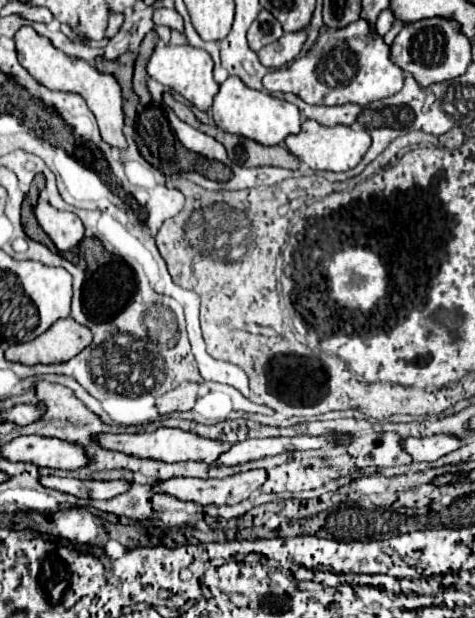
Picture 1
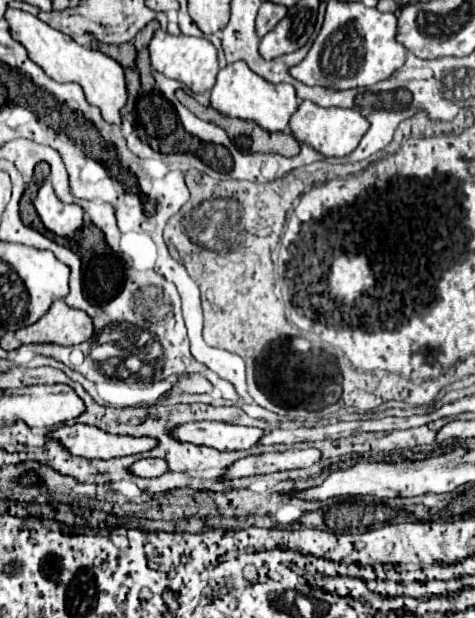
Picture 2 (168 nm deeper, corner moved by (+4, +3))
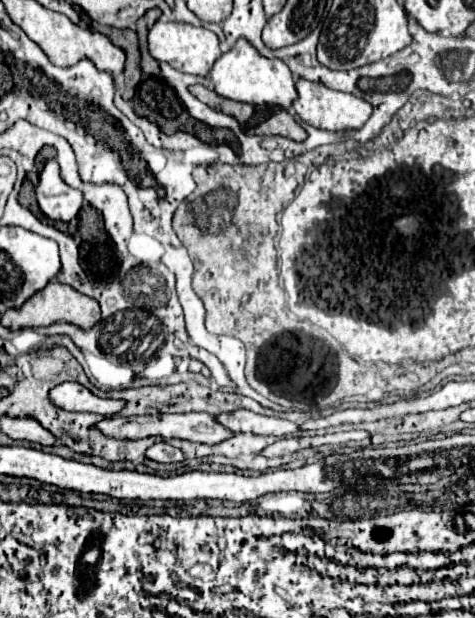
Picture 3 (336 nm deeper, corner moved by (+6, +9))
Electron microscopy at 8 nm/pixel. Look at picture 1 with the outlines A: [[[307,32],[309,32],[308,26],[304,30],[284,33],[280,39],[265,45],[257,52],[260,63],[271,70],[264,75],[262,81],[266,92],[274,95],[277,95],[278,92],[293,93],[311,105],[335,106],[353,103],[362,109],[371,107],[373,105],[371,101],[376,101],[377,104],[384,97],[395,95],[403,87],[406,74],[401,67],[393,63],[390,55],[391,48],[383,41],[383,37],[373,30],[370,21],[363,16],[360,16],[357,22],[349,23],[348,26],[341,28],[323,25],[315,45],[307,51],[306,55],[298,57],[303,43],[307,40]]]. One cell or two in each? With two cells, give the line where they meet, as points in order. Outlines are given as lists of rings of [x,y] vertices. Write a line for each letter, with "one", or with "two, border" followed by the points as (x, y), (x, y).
A: two, border (298, 57), (281, 67), (271, 70)

